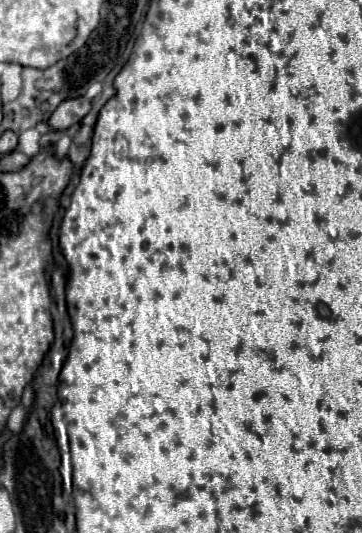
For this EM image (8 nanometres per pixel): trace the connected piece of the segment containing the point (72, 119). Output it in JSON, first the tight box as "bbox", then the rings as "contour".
{"bbox":[49,97,91,131],"contour":[[[85,97],[63,101],[49,119],[49,127],[53,131],[67,131],[71,125],[79,123],[91,109],[91,103]]]}

